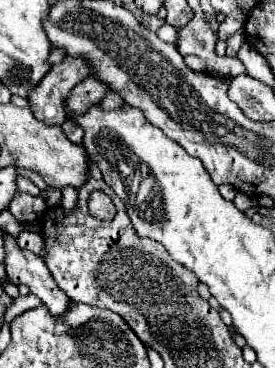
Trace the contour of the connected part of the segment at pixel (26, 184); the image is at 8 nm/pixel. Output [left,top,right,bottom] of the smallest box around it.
[17,175,39,195]

